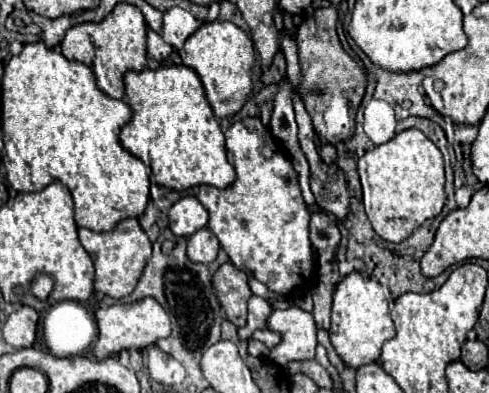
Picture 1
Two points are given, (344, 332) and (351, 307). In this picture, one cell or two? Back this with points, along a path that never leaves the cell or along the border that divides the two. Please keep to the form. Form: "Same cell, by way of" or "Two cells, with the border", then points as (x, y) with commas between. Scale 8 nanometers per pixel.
Same cell, by way of (348, 332)

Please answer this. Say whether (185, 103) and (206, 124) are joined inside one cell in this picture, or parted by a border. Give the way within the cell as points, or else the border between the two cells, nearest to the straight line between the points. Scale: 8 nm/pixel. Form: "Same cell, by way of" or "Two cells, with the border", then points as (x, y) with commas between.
Same cell, by way of (201, 121)

